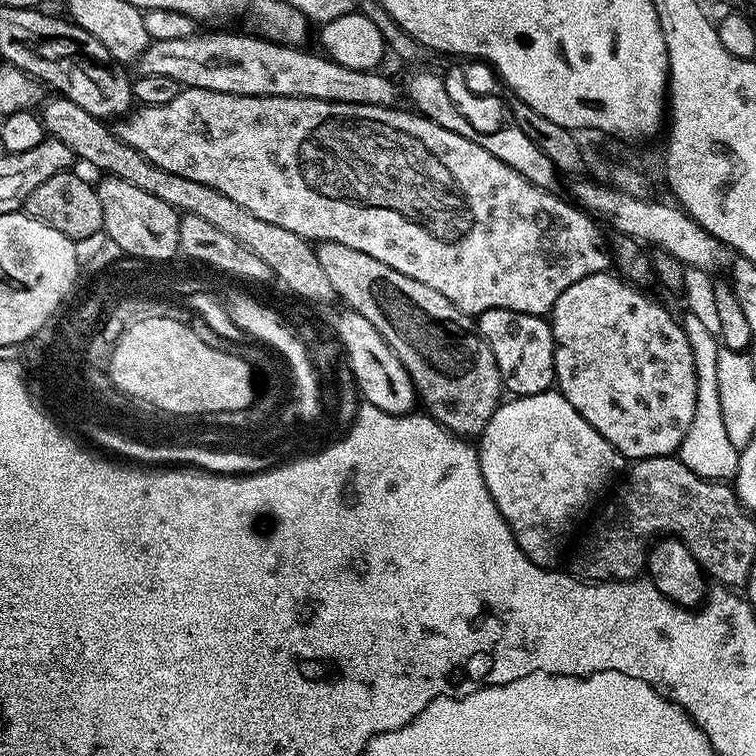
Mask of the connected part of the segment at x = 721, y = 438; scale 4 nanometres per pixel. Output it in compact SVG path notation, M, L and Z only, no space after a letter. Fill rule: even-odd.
M692 312L686 316L687 323L697 332L694 344L698 367L698 398L694 406L694 424L686 430L686 440L680 443L680 461L694 474L707 480L727 481L738 470L738 450L726 434L726 422L722 422L722 402L718 399L718 354L722 351L717 337L706 330L706 325Z

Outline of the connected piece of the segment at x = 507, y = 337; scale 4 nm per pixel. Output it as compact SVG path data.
M486 310L478 317L480 337L490 346L494 362L500 371L500 382L513 397L533 396L549 391L556 378L551 323L543 316L522 314L518 310Z

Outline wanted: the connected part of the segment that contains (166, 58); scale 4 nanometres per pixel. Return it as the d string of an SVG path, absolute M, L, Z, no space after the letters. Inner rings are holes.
M206 32L202 36L199 36L199 34L193 34L190 36L187 36L186 38L166 38L165 40L152 40L151 43L149 43L147 51L144 52L144 54L140 57L138 61L138 72L141 76L146 75L161 75L163 77L169 77L174 78L175 82L178 82L180 85L182 85L185 88L201 88L202 90L214 90L215 92L229 92L230 94L238 94L239 96L297 96L298 98L314 98L315 100L325 100L326 102L330 102L331 104L369 104L370 106L382 106L383 108L391 108L393 105L397 103L396 100L396 92L398 96L398 88L396 85L396 88L394 85L391 84L390 81L387 80L386 77L383 76L383 71L380 70L373 70L370 72L367 72L366 70L350 70L350 66L342 66L338 62L334 62L333 60L329 60L327 56L321 54L319 51L316 52L303 52L305 49L300 46L293 46L291 44L277 44L276 41L267 39L259 34L251 34L252 36L243 36L240 32Z

